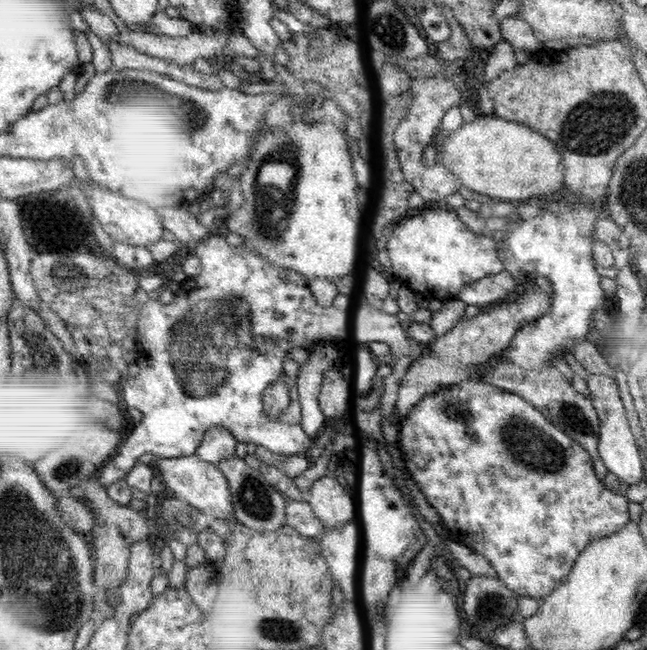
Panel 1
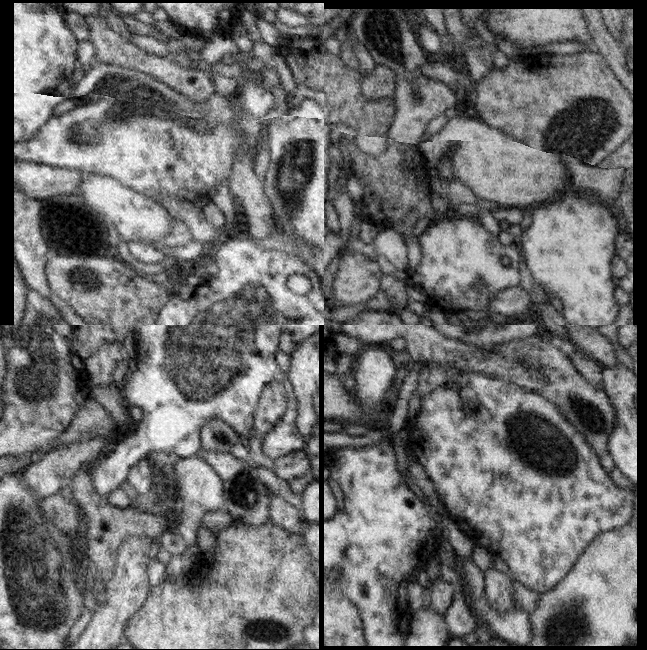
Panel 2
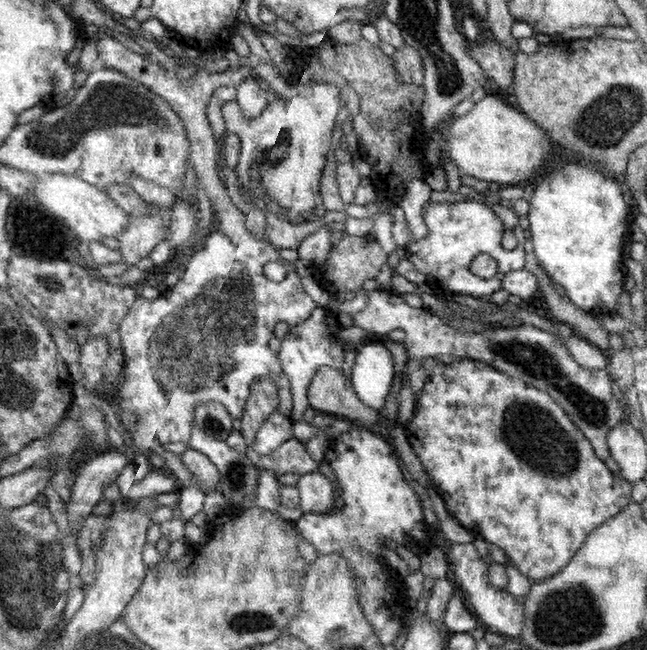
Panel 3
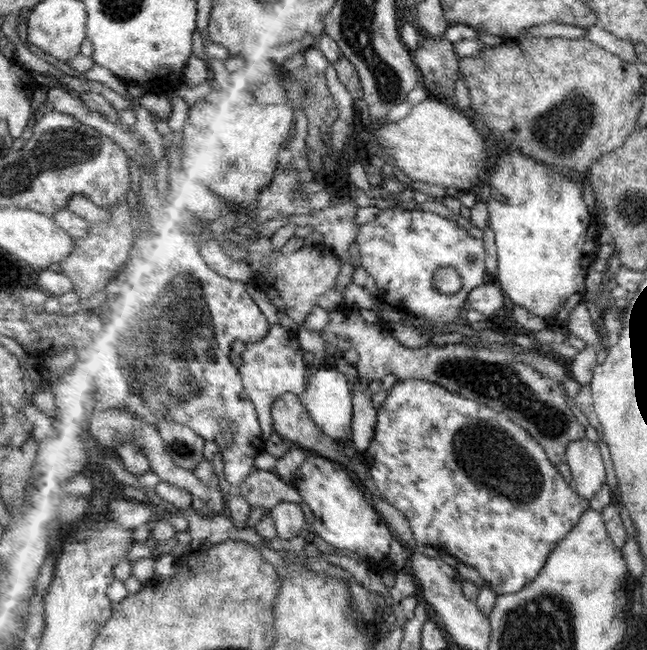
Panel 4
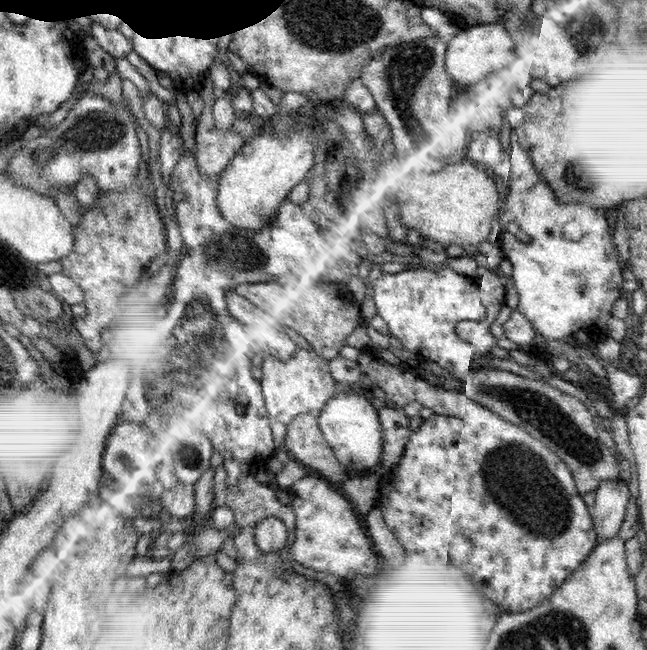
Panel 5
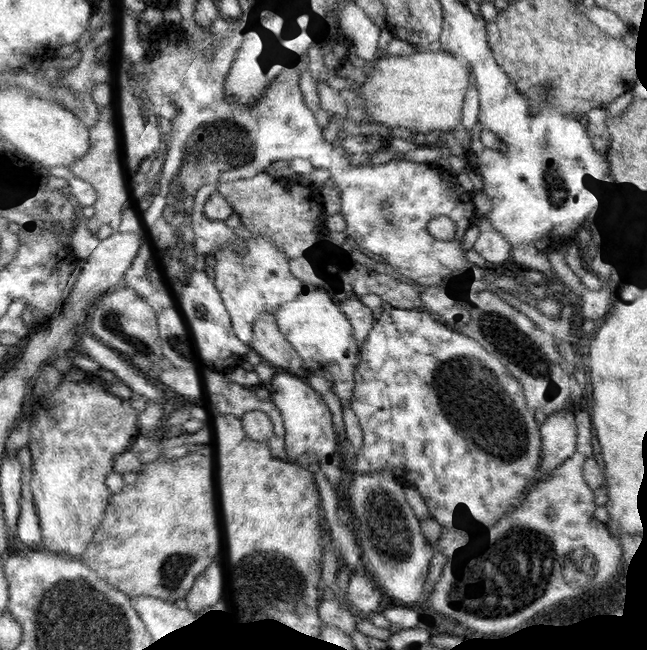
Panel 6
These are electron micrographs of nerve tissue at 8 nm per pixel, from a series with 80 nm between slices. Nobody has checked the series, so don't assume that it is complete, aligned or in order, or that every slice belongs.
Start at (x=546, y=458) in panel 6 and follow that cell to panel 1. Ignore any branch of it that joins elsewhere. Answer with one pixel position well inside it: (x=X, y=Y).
(x=617, y=447)

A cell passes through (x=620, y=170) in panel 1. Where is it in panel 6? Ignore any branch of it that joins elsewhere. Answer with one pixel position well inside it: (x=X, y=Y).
(x=634, y=159)

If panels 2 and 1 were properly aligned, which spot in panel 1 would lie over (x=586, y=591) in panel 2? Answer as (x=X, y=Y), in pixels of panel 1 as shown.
(x=577, y=593)

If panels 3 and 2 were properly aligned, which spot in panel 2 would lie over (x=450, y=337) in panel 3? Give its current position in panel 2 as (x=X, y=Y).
(x=450, y=344)

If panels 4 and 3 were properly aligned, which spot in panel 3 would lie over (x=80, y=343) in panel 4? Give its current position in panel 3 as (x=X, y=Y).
(x=116, y=316)

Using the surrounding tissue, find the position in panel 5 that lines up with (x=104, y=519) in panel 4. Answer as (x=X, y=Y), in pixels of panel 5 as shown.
(x=109, y=533)

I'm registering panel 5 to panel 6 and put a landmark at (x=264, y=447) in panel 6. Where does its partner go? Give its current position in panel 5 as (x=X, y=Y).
(x=273, y=555)

